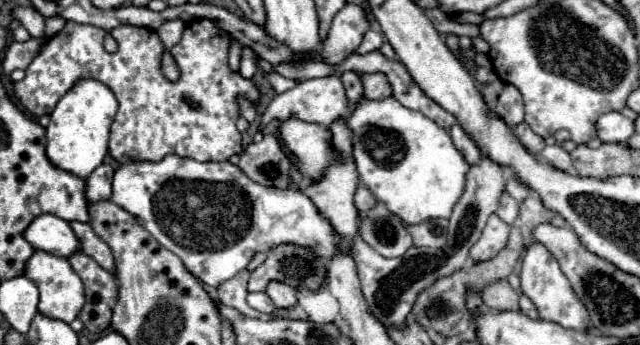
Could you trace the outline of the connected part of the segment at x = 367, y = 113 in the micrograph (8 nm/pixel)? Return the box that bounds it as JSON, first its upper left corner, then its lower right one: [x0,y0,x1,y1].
[347,97,469,225]

